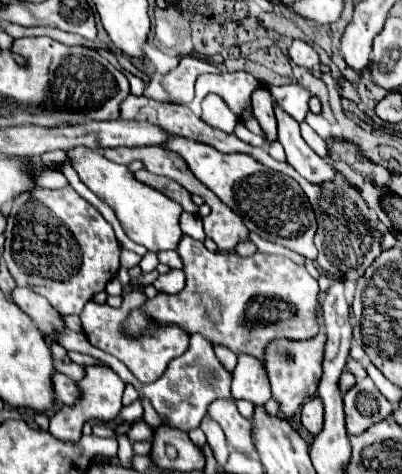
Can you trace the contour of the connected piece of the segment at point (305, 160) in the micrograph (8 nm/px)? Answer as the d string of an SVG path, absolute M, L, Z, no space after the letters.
M275 104L275 116L279 126L279 142L285 148L287 162L309 182L333 180L333 168L327 166L327 162L321 156L317 156L301 138L299 122L293 120L293 116L289 116L285 110L281 110L279 104Z

